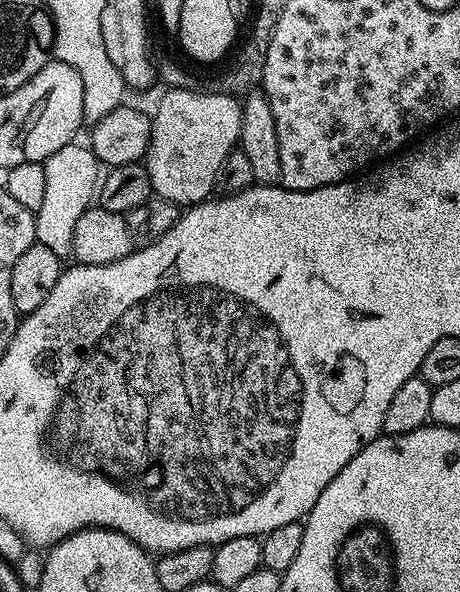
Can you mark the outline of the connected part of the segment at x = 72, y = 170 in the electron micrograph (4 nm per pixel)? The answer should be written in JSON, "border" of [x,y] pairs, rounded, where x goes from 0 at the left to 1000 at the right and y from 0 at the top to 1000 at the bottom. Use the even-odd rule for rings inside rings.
{"border":[[[152,243],[128,250],[109,267],[98,269],[102,313],[93,329],[93,345],[76,358],[80,370],[80,405],[120,432],[137,439],[148,438],[159,426],[159,394],[172,365],[189,358],[204,346],[207,329],[215,319],[215,275],[191,245],[167,247]]]}

